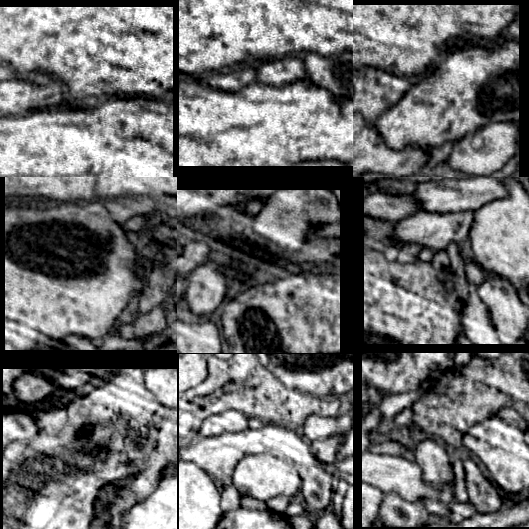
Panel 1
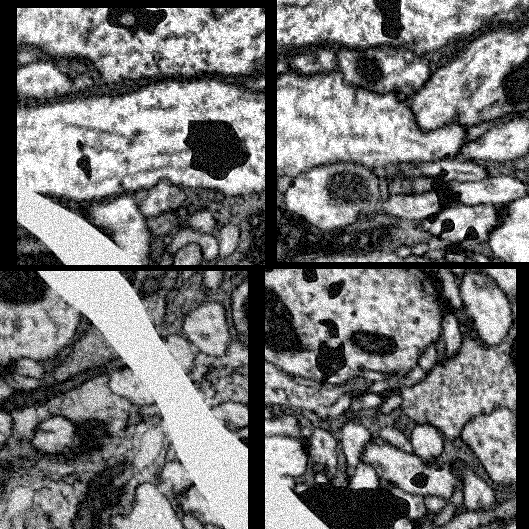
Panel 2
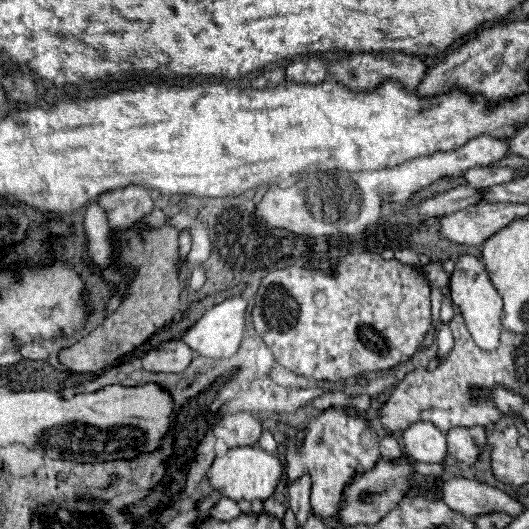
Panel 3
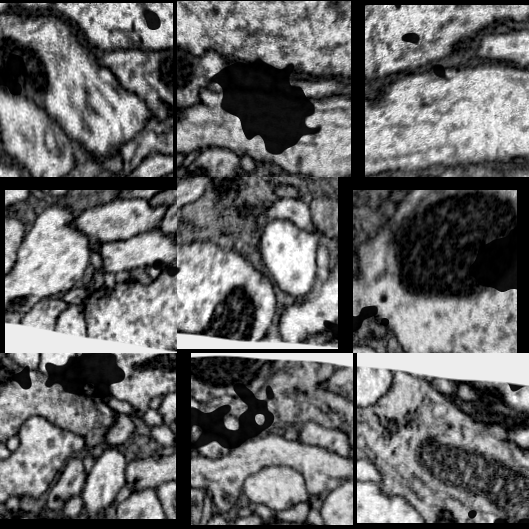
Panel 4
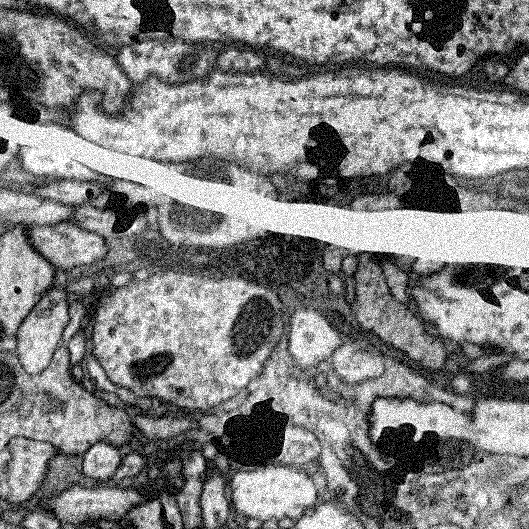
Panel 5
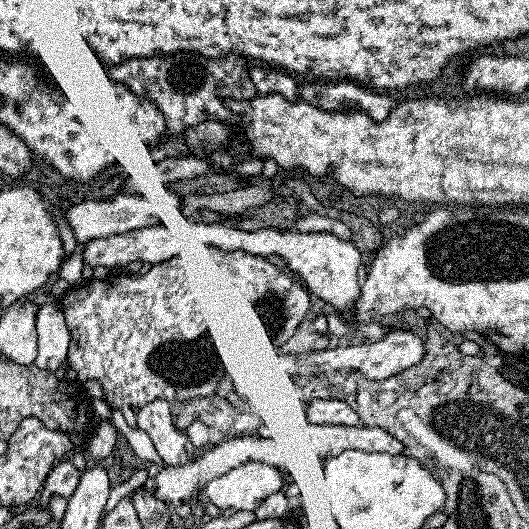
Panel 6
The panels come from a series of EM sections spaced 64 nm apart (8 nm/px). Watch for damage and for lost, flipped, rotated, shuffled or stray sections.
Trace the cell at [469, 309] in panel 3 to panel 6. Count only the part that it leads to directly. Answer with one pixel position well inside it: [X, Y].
[16, 338]

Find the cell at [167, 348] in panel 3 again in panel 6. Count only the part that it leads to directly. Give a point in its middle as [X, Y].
[400, 349]

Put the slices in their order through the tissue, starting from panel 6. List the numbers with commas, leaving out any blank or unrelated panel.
6, 4, 1, 2, 5, 3

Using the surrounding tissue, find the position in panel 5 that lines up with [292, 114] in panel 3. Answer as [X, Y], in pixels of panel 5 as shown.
[248, 100]

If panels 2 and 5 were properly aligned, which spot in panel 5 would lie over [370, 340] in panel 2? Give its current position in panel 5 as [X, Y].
[156, 363]

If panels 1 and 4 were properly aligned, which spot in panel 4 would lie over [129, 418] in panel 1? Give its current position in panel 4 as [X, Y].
[402, 421]

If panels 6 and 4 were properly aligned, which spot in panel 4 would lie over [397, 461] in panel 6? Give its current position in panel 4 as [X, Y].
[387, 493]

